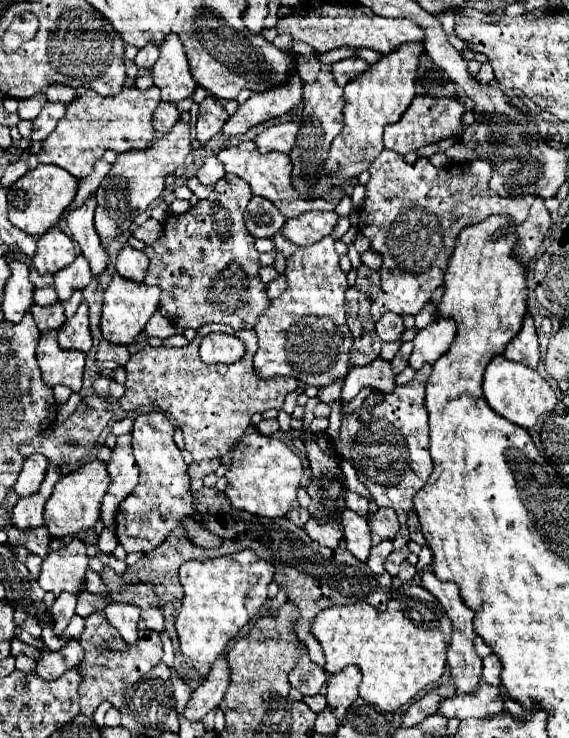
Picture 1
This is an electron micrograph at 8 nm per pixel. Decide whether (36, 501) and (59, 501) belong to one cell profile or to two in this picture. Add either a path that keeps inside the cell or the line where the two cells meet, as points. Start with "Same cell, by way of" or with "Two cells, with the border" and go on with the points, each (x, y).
Two cells, with the border (45, 526), (45, 520), (43, 517), (44, 506), (46, 505), (48, 498), (50, 498), (54, 486), (61, 480), (61, 478)

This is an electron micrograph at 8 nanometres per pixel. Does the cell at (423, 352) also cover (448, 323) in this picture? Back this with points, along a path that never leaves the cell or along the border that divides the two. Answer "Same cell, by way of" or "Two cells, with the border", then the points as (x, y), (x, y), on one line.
Same cell, by way of (439, 341)

